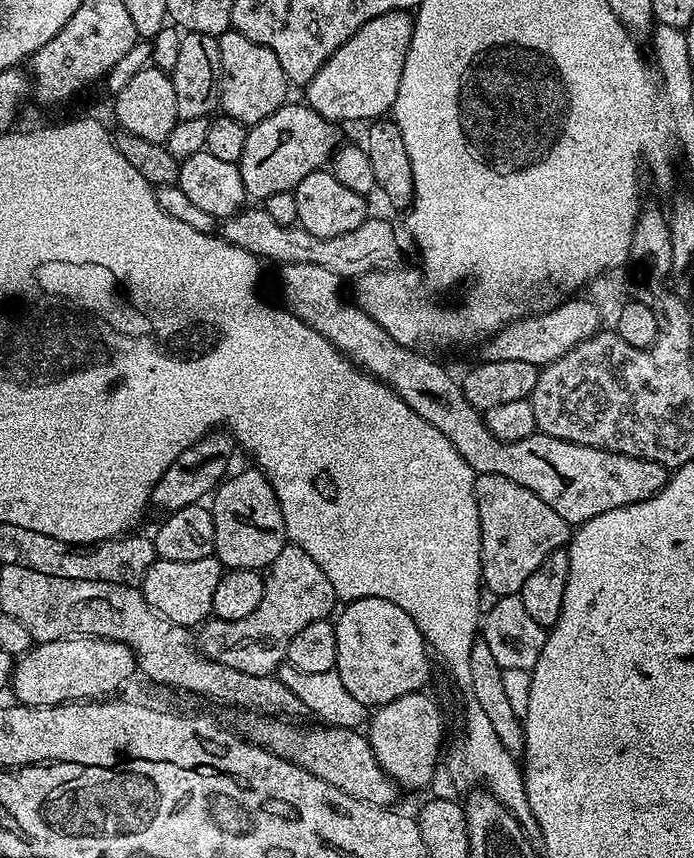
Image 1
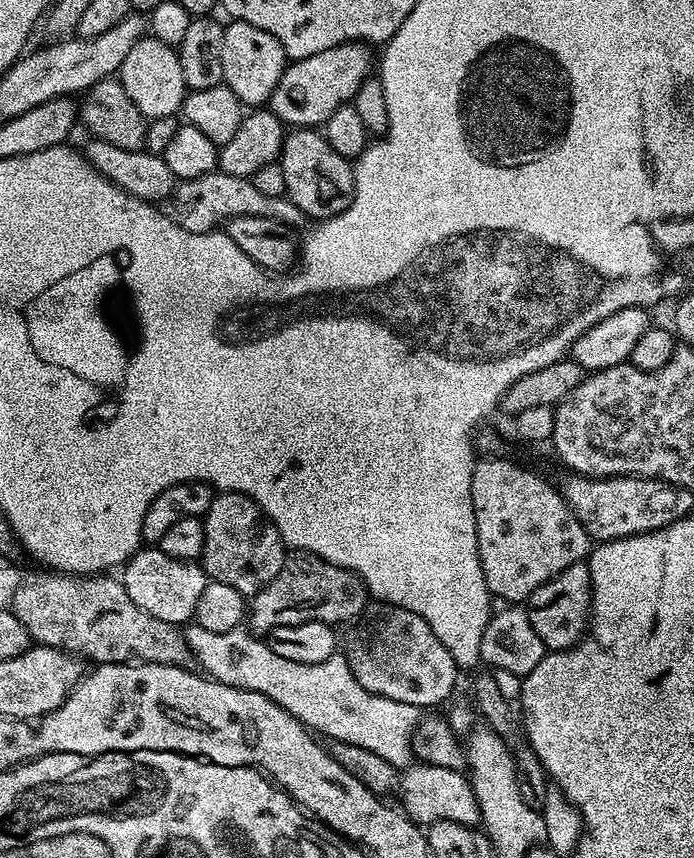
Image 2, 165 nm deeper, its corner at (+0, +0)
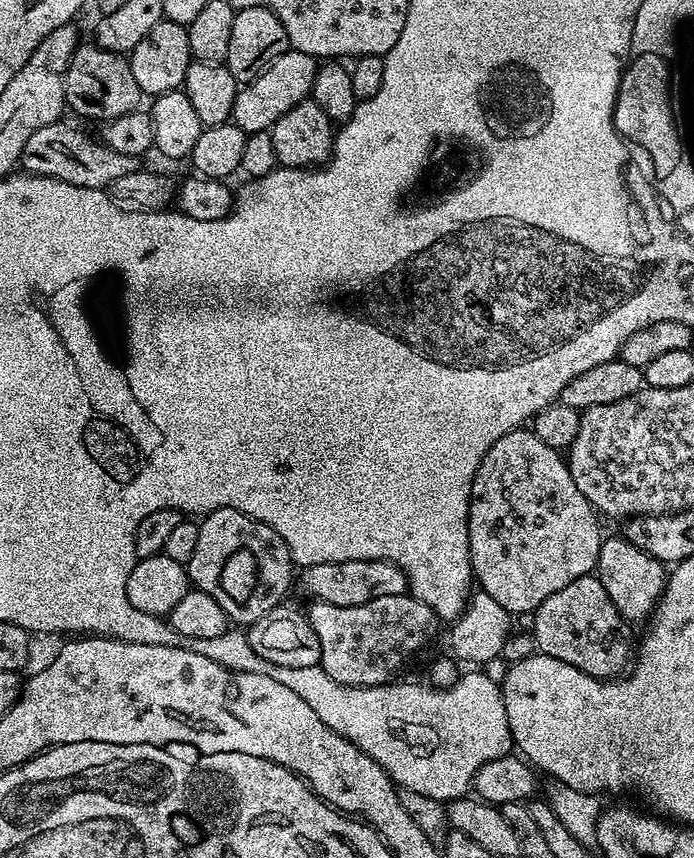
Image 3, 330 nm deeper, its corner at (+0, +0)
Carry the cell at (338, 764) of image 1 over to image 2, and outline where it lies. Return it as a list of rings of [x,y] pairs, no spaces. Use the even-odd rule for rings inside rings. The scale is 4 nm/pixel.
[[[416,762],[399,773],[400,786],[398,789],[399,803],[402,811],[413,824],[427,826],[445,820],[476,826],[480,824],[478,800],[472,790],[469,777],[458,769],[446,769],[445,766],[430,765]]]

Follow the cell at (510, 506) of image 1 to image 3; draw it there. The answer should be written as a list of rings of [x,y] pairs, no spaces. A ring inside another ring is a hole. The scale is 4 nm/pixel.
[[[524,426],[502,434],[502,438],[498,438],[498,442],[494,442],[494,446],[490,446],[486,458],[482,458],[482,462],[478,466],[476,477],[472,483],[470,502],[468,503],[470,562],[472,563],[472,575],[479,591],[485,592],[494,598],[498,605],[504,607],[511,614],[517,614],[517,612],[535,613],[536,608],[542,606],[542,602],[546,602],[546,598],[550,598],[550,594],[555,594],[557,590],[562,590],[562,586],[570,586],[570,582],[574,582],[574,578],[591,576],[597,571],[602,543],[599,522],[601,523],[596,509],[593,508],[590,502],[586,502],[586,494],[581,494],[578,491],[578,486],[574,486],[574,478],[570,478],[567,459],[557,449],[546,446],[546,442],[542,442],[542,438],[538,438]]]

